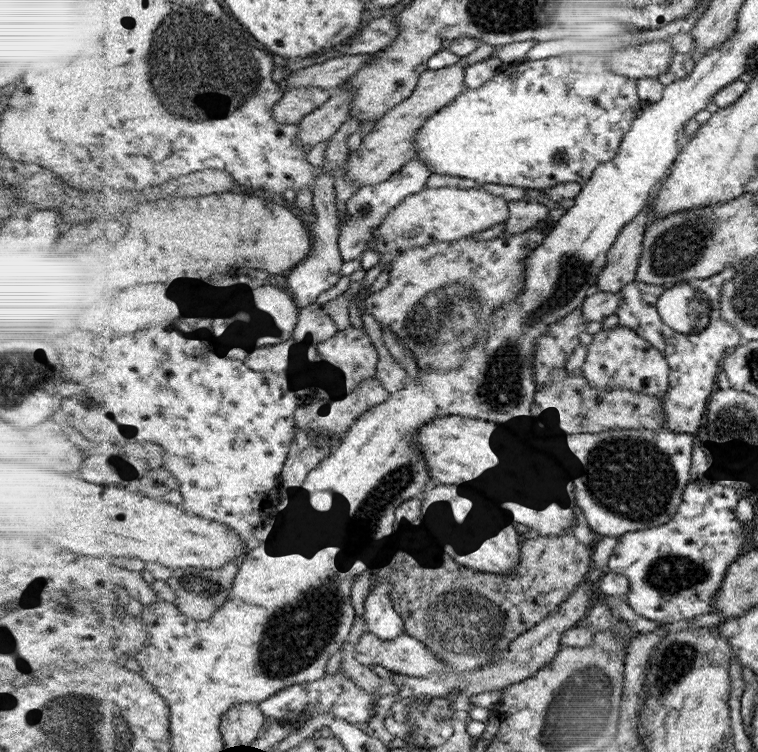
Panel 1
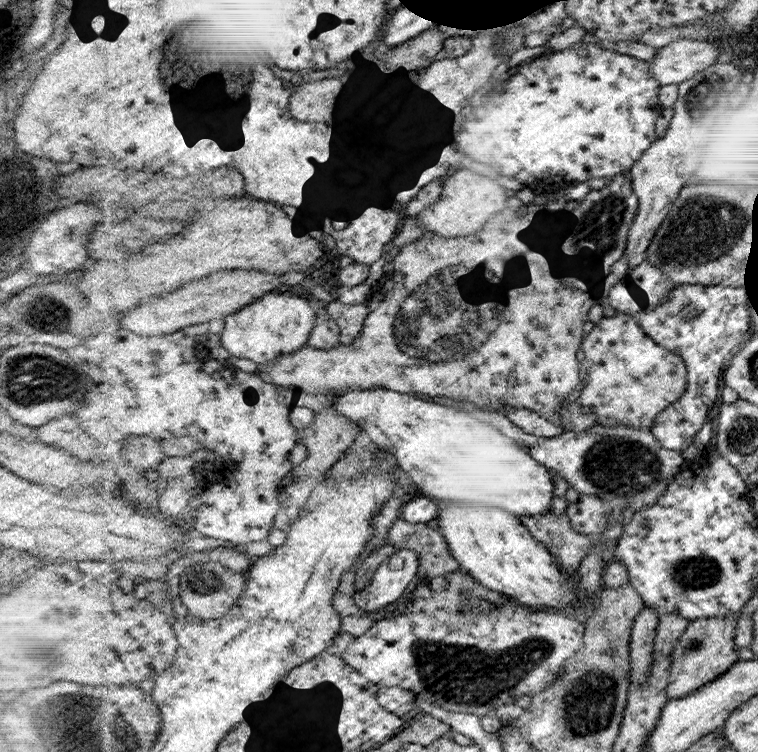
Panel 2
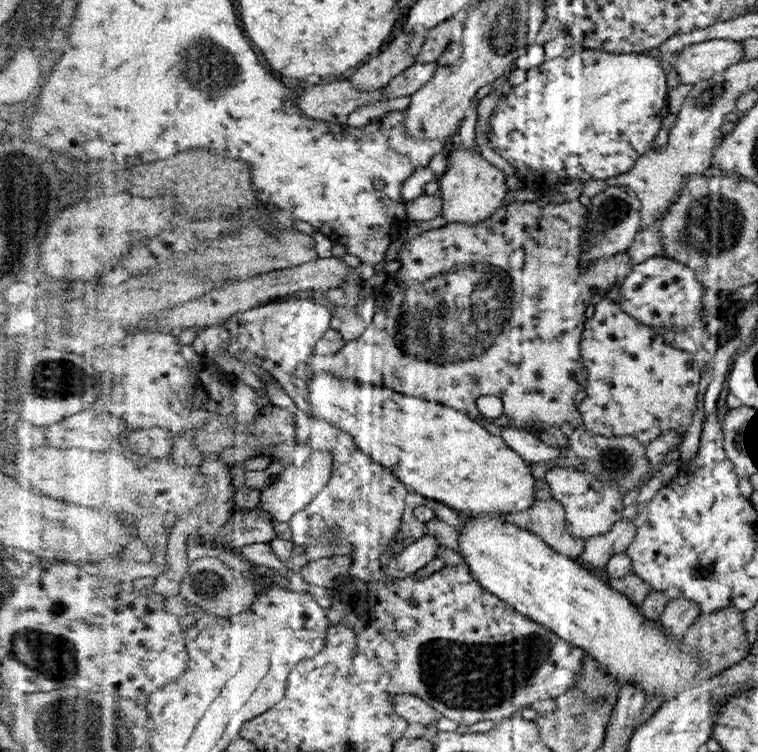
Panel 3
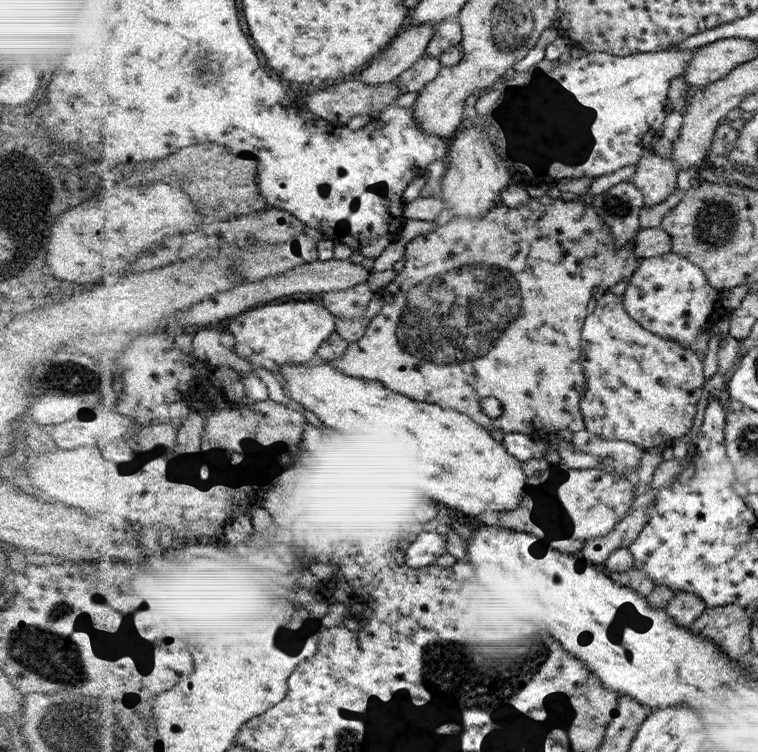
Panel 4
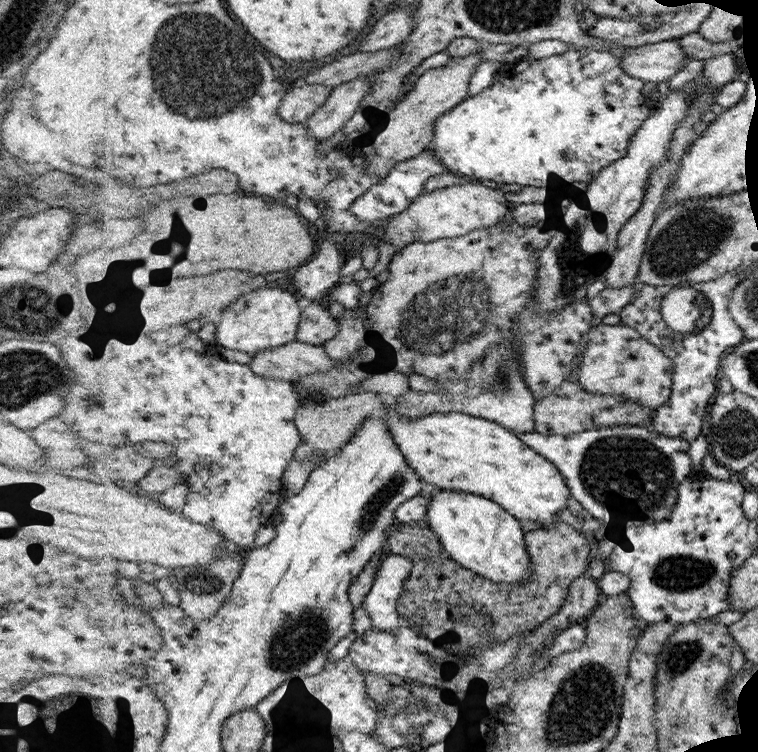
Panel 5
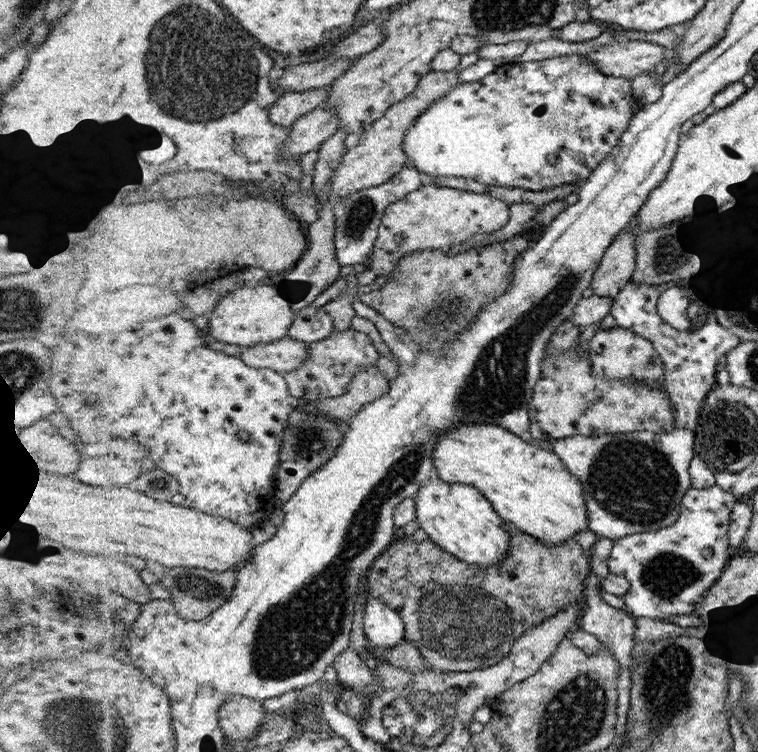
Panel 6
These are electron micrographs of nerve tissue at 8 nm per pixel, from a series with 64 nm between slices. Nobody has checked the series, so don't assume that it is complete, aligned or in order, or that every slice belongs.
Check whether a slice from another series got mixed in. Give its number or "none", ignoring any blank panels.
none

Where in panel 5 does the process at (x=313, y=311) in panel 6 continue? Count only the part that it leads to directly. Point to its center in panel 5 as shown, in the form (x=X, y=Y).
(x=318, y=327)

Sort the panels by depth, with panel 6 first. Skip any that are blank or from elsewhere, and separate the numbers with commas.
6, 1, 5, 2, 3, 4

